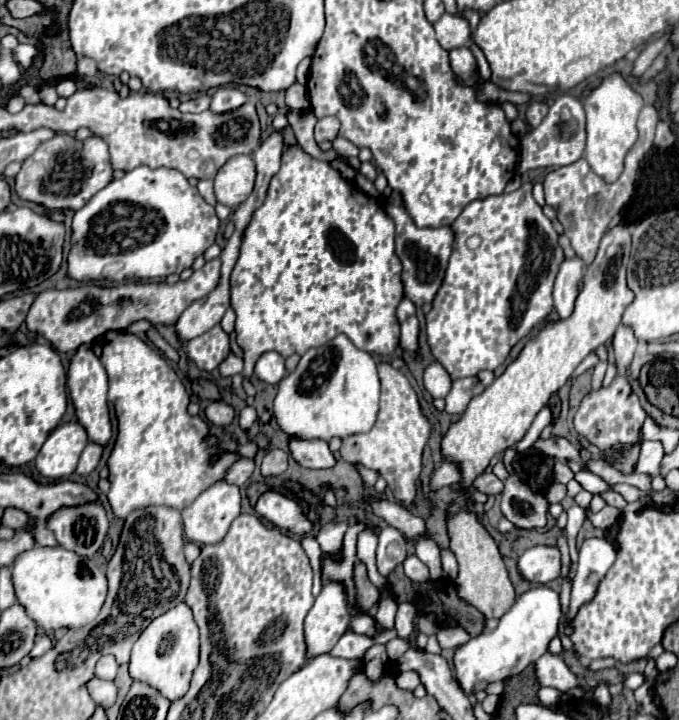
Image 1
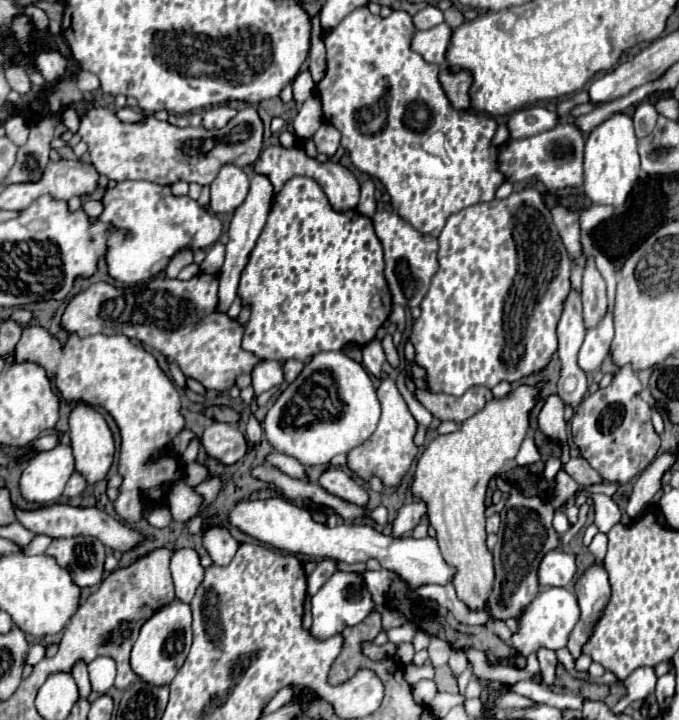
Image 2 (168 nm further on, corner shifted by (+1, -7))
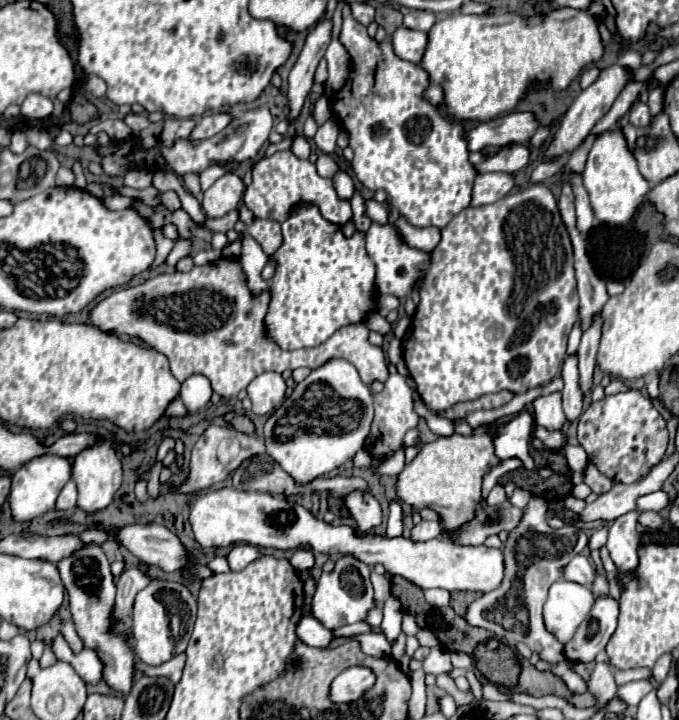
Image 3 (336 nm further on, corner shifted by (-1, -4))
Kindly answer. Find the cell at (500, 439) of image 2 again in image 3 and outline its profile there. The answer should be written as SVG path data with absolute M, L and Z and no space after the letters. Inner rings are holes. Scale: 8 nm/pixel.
M487 426L477 428L471 436L453 434L449 438L437 438L435 442L423 444L419 454L409 464L405 464L405 468L397 476L395 494L397 494L399 502L409 504L415 510L421 510L421 508L435 510L443 518L443 528L453 532L455 528L459 528L467 520L471 520L471 516L475 514L475 504L481 502L481 480L483 480L483 476L489 472L489 468L493 464L499 464L499 460L497 460L495 452L493 452L493 434L491 434L491 430Z

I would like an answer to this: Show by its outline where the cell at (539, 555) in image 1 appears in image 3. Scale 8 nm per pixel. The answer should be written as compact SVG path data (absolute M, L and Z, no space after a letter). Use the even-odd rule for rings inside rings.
M579 554L579 556L575 556L575 558L567 564L567 568L563 570L563 576L565 576L565 580L579 582L579 584L583 584L583 586L591 586L591 584L595 582L595 578L597 578L597 572L595 572L595 568L591 566L589 558L583 556L583 554Z

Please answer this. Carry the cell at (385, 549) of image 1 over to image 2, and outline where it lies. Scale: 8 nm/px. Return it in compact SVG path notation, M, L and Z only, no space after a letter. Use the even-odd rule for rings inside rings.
M413 501L409 505L403 505L397 519L393 521L391 537L401 537L407 531L413 531L423 519L423 515L427 515L427 505L423 501Z

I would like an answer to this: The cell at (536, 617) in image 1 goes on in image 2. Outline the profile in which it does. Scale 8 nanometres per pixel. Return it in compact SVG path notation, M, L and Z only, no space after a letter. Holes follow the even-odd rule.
M545 587L517 617L517 631L511 635L509 645L515 649L515 655L521 657L537 653L537 649L541 649L543 645L547 649L565 647L569 631L575 627L577 619L579 619L579 607L575 595L563 587Z

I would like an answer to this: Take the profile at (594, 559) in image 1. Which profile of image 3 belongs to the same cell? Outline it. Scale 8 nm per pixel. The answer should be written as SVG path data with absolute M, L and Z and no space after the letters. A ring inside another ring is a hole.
M597 598L587 620L577 628L575 636L565 644L565 658L571 662L593 662L605 650L617 628L619 604L613 598Z

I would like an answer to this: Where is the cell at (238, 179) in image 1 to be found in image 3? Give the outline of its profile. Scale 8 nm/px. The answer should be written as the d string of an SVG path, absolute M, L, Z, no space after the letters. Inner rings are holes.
M229 172L229 174L221 176L205 192L201 208L209 218L221 218L239 206L241 198L243 198L243 190L245 190L243 180L237 174Z

